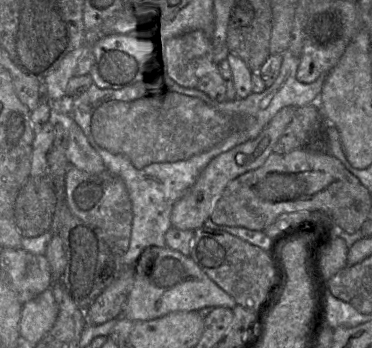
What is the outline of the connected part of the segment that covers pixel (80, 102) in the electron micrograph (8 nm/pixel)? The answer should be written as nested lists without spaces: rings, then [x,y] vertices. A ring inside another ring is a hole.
[[[144,24],[129,35],[145,39],[154,46],[156,61],[153,72],[147,78],[119,89],[101,89],[92,84],[80,96],[68,101],[69,114],[100,155],[106,169],[120,177],[127,189],[132,204],[133,221],[128,249],[121,256],[123,266],[135,265],[143,251],[149,247],[166,247],[165,234],[172,227],[173,206],[194,185],[213,158],[255,138],[283,107],[303,107],[317,103],[328,76],[328,73],[322,74],[311,83],[300,82],[296,77],[300,58],[287,48],[282,53],[279,74],[271,86],[261,93],[252,92],[243,99],[217,102],[198,88],[182,85],[172,76],[167,60],[167,39],[158,30]]]

